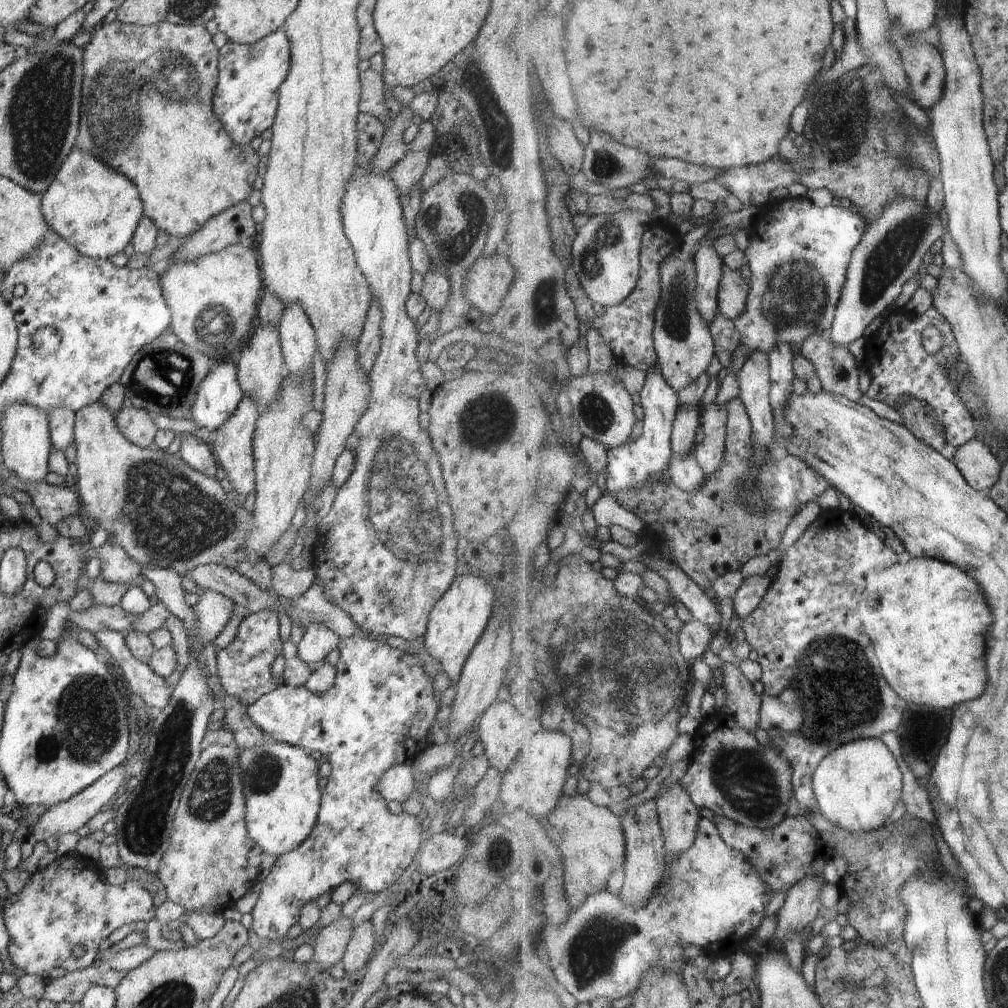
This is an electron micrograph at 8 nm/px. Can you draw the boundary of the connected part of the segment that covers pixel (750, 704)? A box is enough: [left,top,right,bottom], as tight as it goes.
[724,661,763,732]

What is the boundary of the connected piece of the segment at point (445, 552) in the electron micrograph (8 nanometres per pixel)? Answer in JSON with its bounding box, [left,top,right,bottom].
[312,162,460,641]

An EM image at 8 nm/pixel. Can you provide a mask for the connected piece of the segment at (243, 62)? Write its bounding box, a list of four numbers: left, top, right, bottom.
[211,29,290,145]

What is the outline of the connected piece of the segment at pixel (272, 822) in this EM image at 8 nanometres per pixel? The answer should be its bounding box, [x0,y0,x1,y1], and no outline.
[239,738,322,857]

